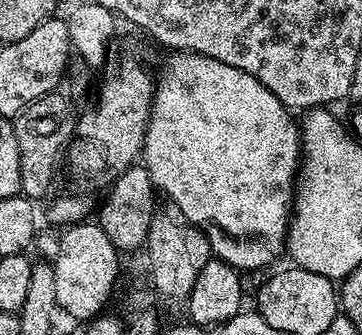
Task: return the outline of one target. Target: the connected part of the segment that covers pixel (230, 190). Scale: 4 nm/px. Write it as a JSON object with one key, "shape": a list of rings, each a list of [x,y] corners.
{"shape":[[[172,52],[165,60],[164,67],[154,82],[152,91],[152,107],[148,117],[147,136],[144,138],[142,151],[142,164],[150,172],[150,180],[161,195],[164,194],[177,206],[179,217],[183,221],[196,227],[200,233],[208,237],[212,245],[212,253],[227,266],[235,270],[247,272],[247,270],[260,270],[268,266],[276,257],[285,253],[285,234],[288,231],[289,217],[293,208],[294,187],[297,184],[298,167],[302,161],[301,153],[301,127],[294,117],[293,111],[284,106],[270,92],[270,88],[263,86],[250,72],[242,72],[242,68],[230,68],[230,64],[222,64],[222,60],[214,60],[210,56],[202,56],[191,52]]]}

